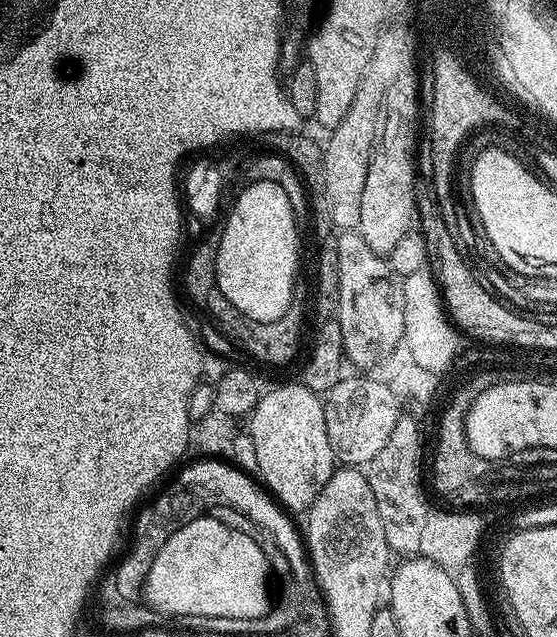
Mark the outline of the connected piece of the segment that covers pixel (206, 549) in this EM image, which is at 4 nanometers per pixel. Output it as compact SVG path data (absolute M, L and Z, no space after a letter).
M204 516L185 524L157 552L141 591L145 602L164 616L183 617L261 617L273 606L267 595L269 561L249 536Z

